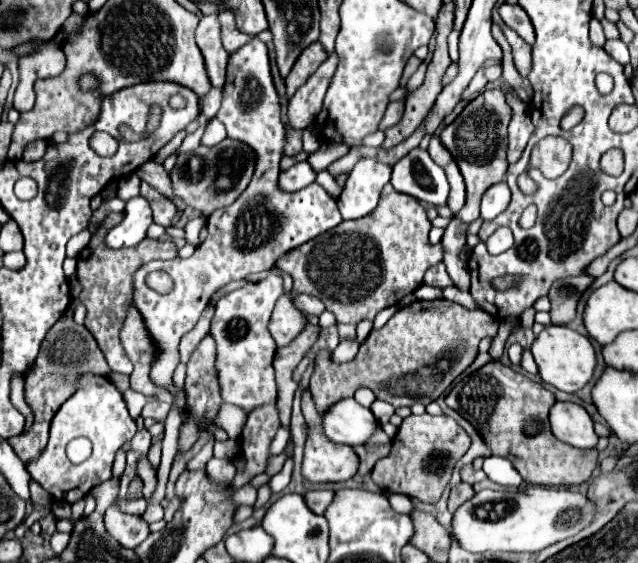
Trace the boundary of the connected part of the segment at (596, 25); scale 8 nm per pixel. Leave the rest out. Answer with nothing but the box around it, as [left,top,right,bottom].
[590,19,606,47]

